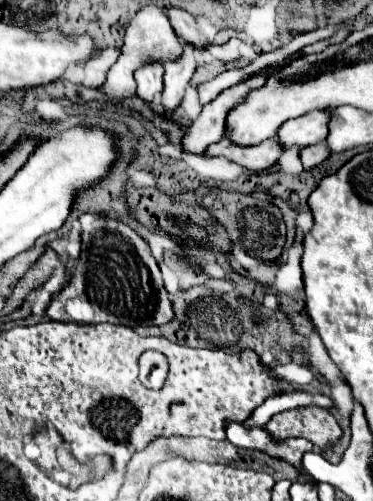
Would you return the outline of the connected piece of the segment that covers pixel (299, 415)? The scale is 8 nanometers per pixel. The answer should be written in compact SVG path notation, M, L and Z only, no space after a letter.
M300 406L274 414L266 424L266 430L274 442L286 438L306 438L320 452L332 448L342 436L342 428L338 426L332 412L320 406Z

